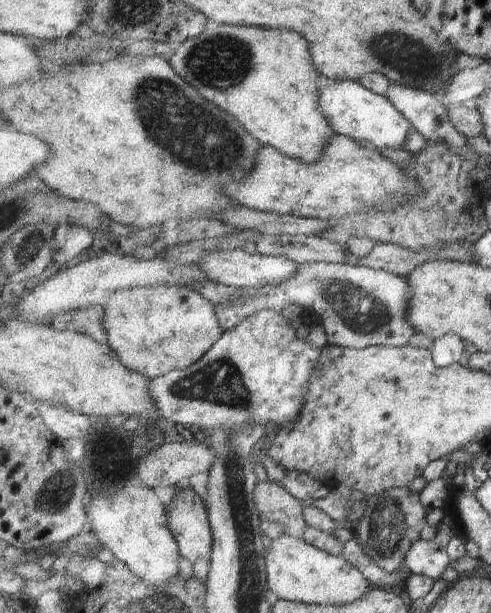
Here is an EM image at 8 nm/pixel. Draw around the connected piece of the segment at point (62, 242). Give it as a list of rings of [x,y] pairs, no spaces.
[[[61,224],[55,232],[53,259],[64,266],[70,260],[74,260],[78,254],[88,250],[92,242],[94,242],[94,235],[89,230]]]

